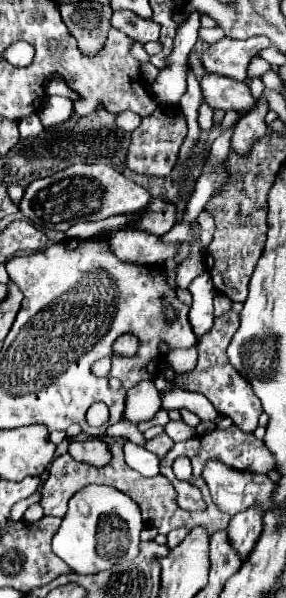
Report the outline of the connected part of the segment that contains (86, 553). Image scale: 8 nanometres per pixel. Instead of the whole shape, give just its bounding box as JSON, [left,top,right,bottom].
[52,485,142,575]

